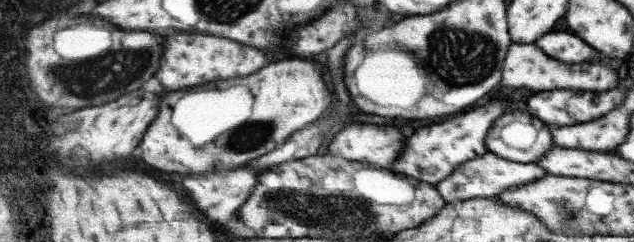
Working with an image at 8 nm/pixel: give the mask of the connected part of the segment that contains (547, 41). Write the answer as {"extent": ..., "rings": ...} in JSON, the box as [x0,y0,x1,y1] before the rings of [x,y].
{"extent":[536,33,598,63],"rings":[[[548,33],[536,43],[544,47],[544,51],[548,51],[548,55],[552,55],[554,59],[566,63],[582,63],[598,55],[598,51],[592,49],[592,45],[570,33]]]}

